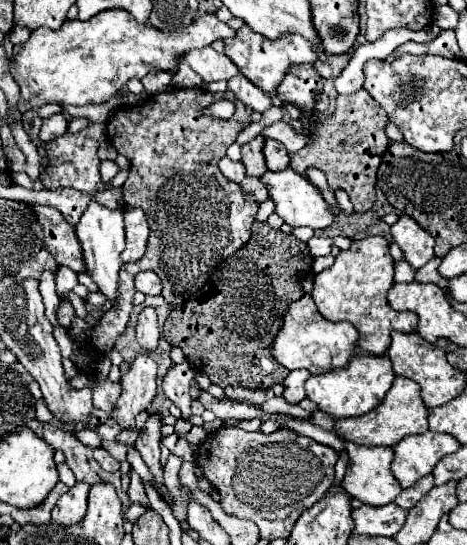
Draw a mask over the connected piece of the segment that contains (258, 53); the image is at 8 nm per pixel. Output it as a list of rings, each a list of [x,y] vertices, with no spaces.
[[[243,25],[235,37],[231,39],[225,39],[225,55],[239,67],[239,71],[251,81],[255,83],[265,95],[271,97],[271,103],[275,107],[281,107],[281,99],[277,99],[277,83],[281,83],[285,71],[291,67],[291,65],[297,65],[297,63],[315,63],[319,59],[317,51],[313,51],[311,43],[305,41],[301,35],[283,35],[279,37],[277,41],[271,41],[271,39],[265,39],[263,35],[255,33],[251,27]]]

